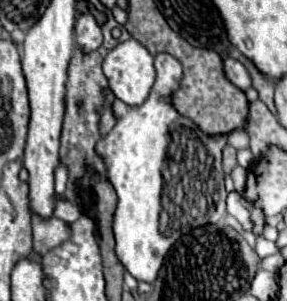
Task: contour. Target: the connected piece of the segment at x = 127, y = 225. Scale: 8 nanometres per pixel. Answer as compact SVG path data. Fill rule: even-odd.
M158 53L154 59L158 59L158 73L146 103L140 107L126 107L116 99L112 107L120 121L96 145L96 151L106 159L106 175L118 193L118 205L114 211L116 255L126 271L136 281L144 283L154 283L164 255L180 235L206 223L218 223L226 213L226 189L222 171L222 147L226 145L226 137L214 141L212 137L204 135L190 119L182 119L176 109L162 99L162 91L174 91L178 87L182 65L168 53Z

